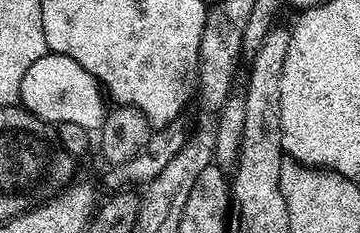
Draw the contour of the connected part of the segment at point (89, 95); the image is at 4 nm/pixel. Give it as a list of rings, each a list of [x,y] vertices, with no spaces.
[[[51,53],[38,57],[38,61],[26,69],[26,77],[22,77],[20,86],[19,102],[31,115],[53,125],[73,122],[87,129],[99,129],[104,124],[106,114],[106,95],[96,78],[86,73],[78,61]]]

